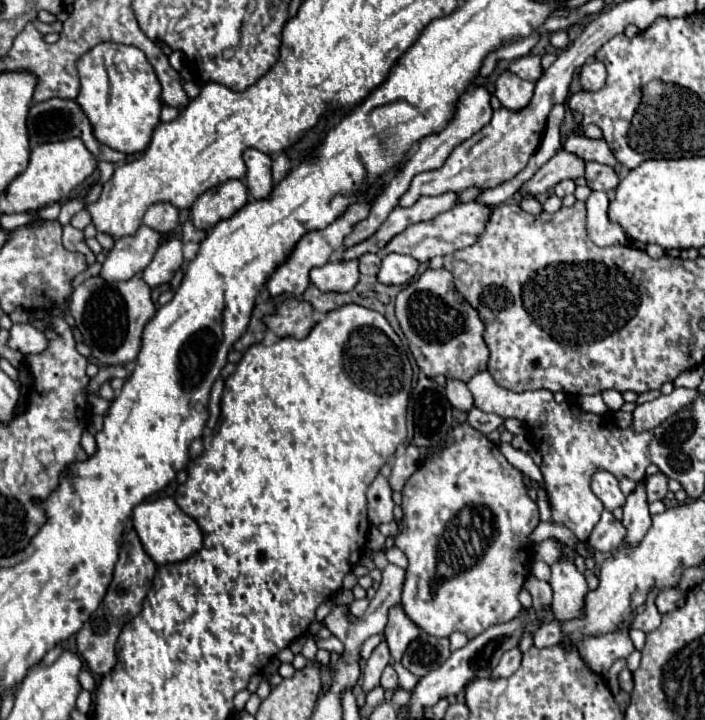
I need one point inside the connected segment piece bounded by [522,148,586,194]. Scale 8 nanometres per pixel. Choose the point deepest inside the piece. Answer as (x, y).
(562, 165)

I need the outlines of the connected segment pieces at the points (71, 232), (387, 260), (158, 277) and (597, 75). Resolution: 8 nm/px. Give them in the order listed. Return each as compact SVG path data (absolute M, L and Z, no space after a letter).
M70 224L66 226L66 250L72 250L72 252L82 252L82 254L86 254L84 250L90 250L90 248L86 246L84 232L82 232L82 230L72 228Z
M388 254L382 258L378 280L390 286L406 284L414 278L416 270L418 270L418 262L414 258L404 256L404 254Z
M168 236L160 244L152 262L142 270L142 278L150 288L156 288L156 286L166 284L166 282L172 280L172 272L176 272L184 262L182 246L184 246L182 240L178 240L174 236L172 238Z
M590 58L580 72L580 84L584 90L600 90L606 82L606 68L596 58Z

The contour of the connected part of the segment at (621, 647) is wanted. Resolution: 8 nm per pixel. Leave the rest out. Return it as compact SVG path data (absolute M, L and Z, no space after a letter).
M610 632L604 636L594 636L586 638L582 644L578 644L578 652L586 666L600 674L606 676L610 666L618 658L626 658L634 650L634 644L628 638L628 632Z

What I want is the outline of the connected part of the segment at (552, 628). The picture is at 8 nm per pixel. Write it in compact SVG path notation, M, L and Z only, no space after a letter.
M550 622L550 624L542 626L542 628L538 628L536 634L534 634L534 644L538 648L556 646L560 640L562 640L562 630L558 628L558 622Z

